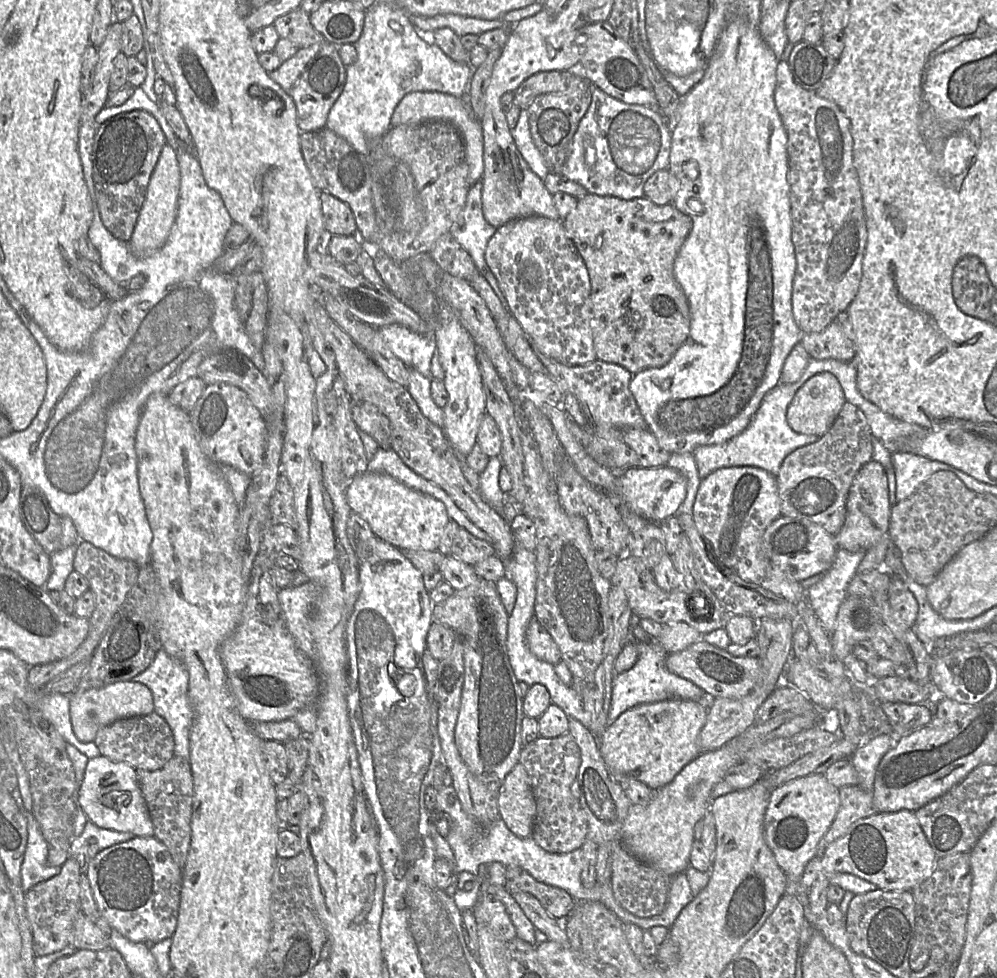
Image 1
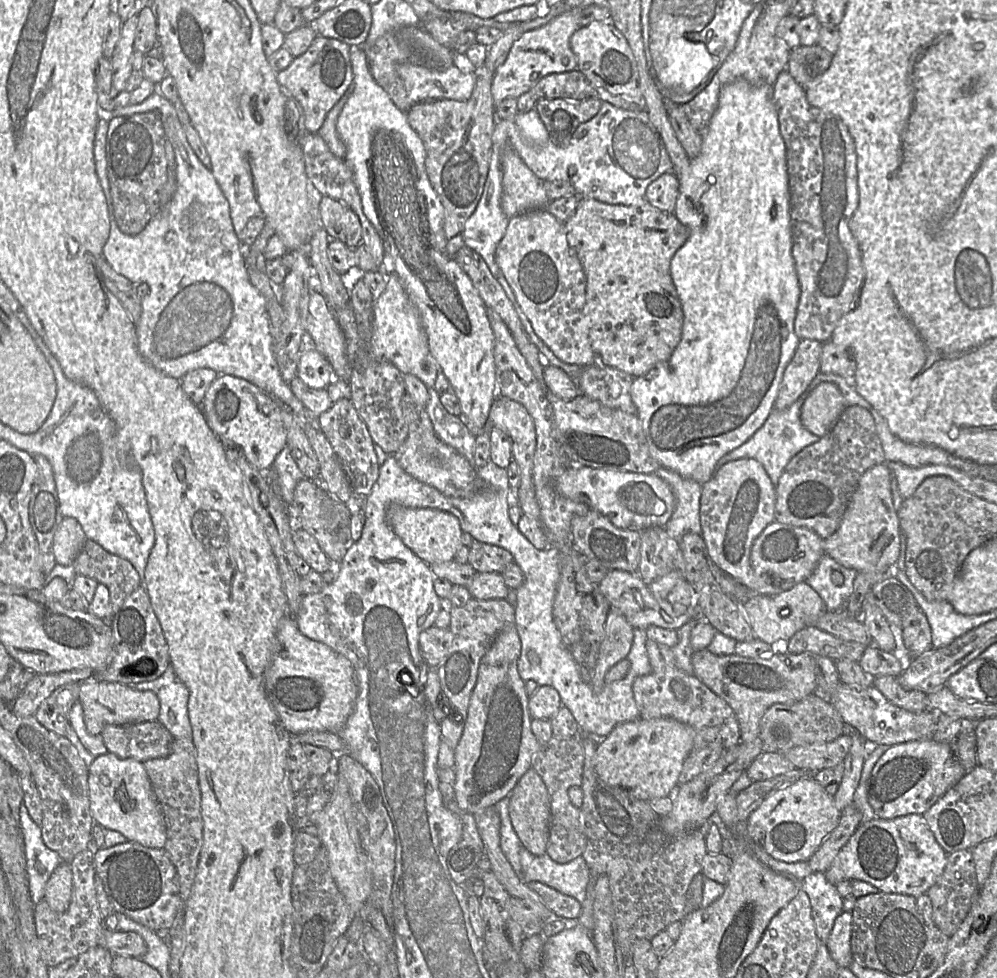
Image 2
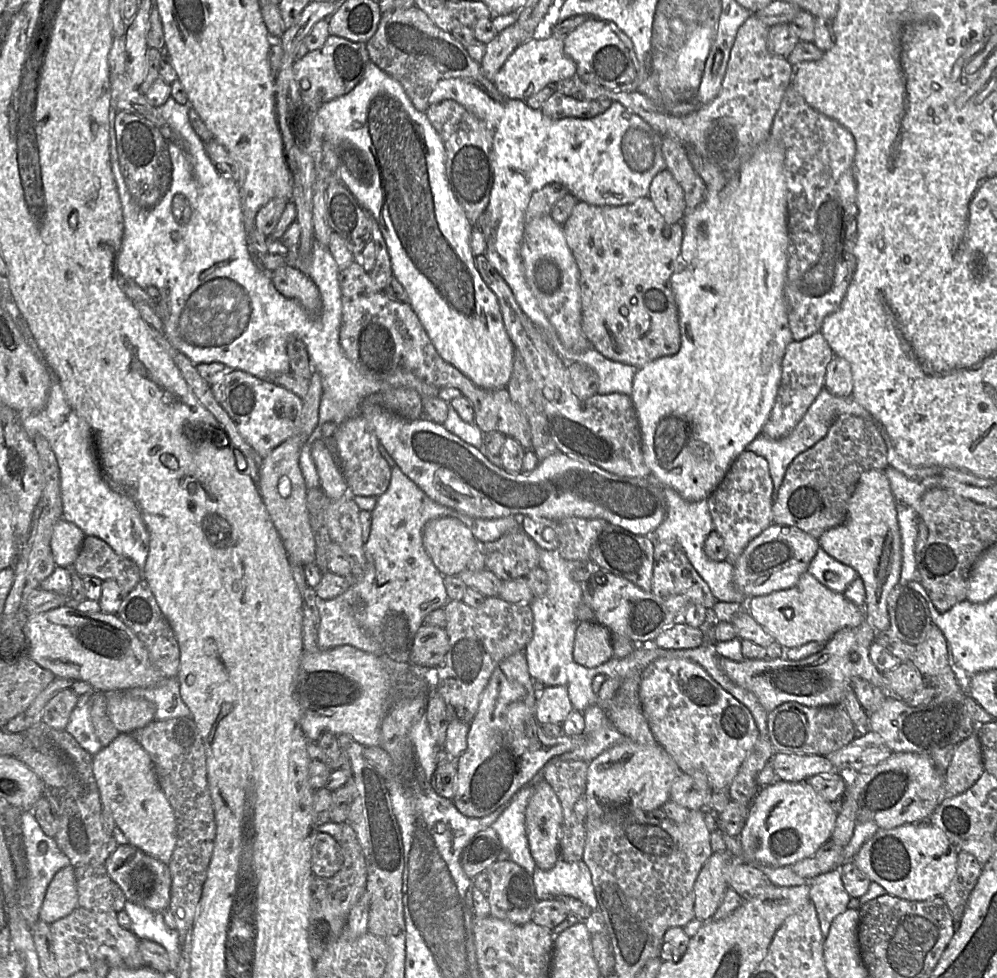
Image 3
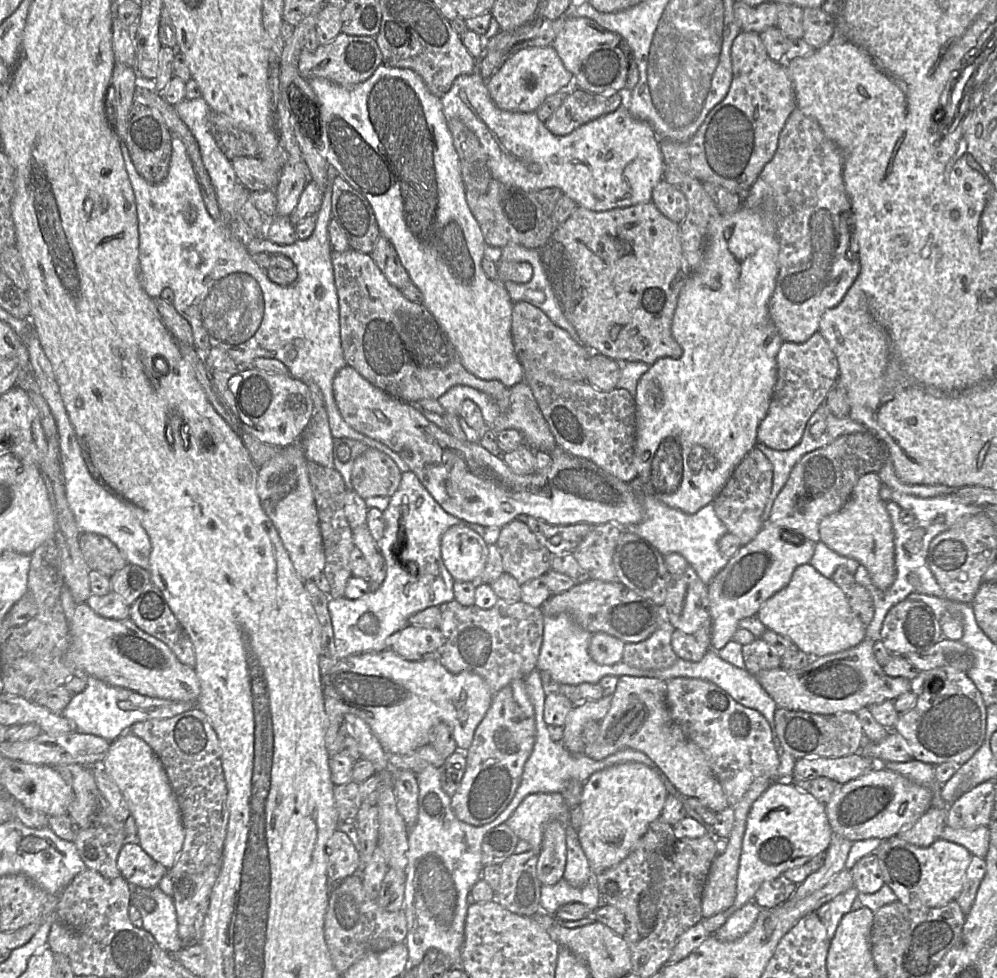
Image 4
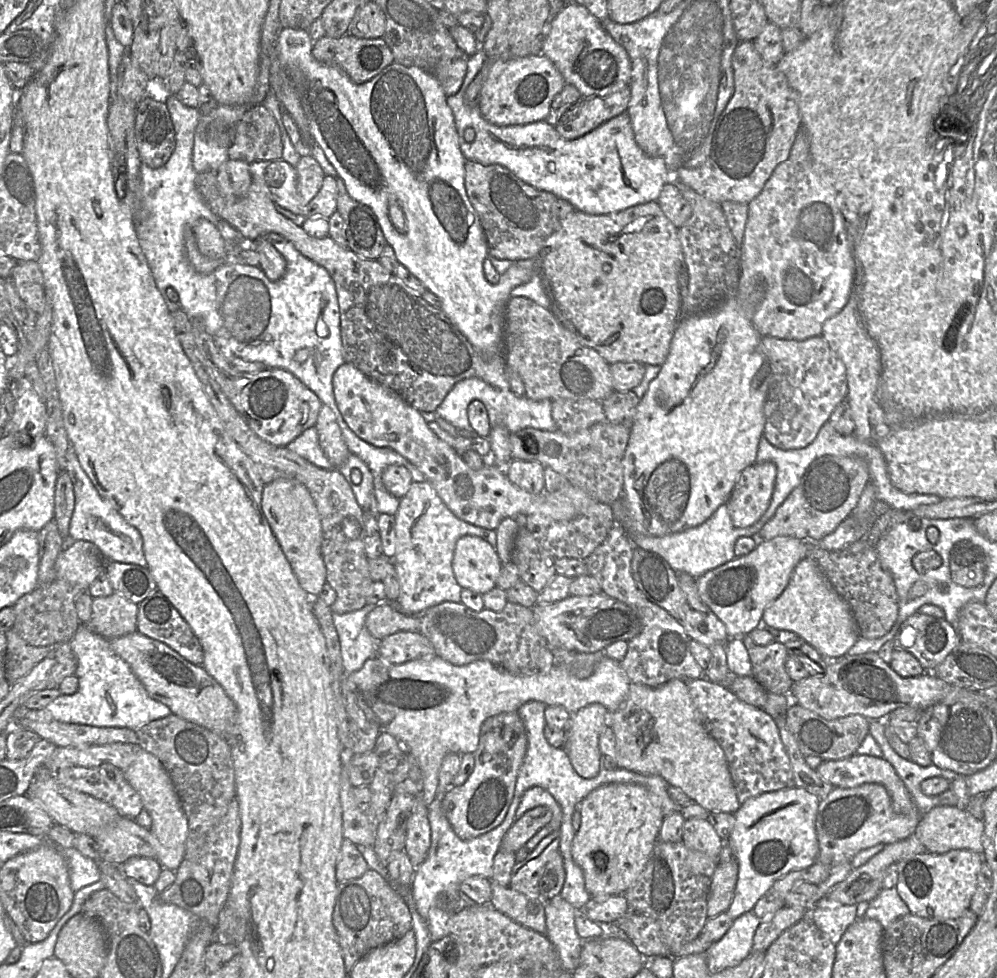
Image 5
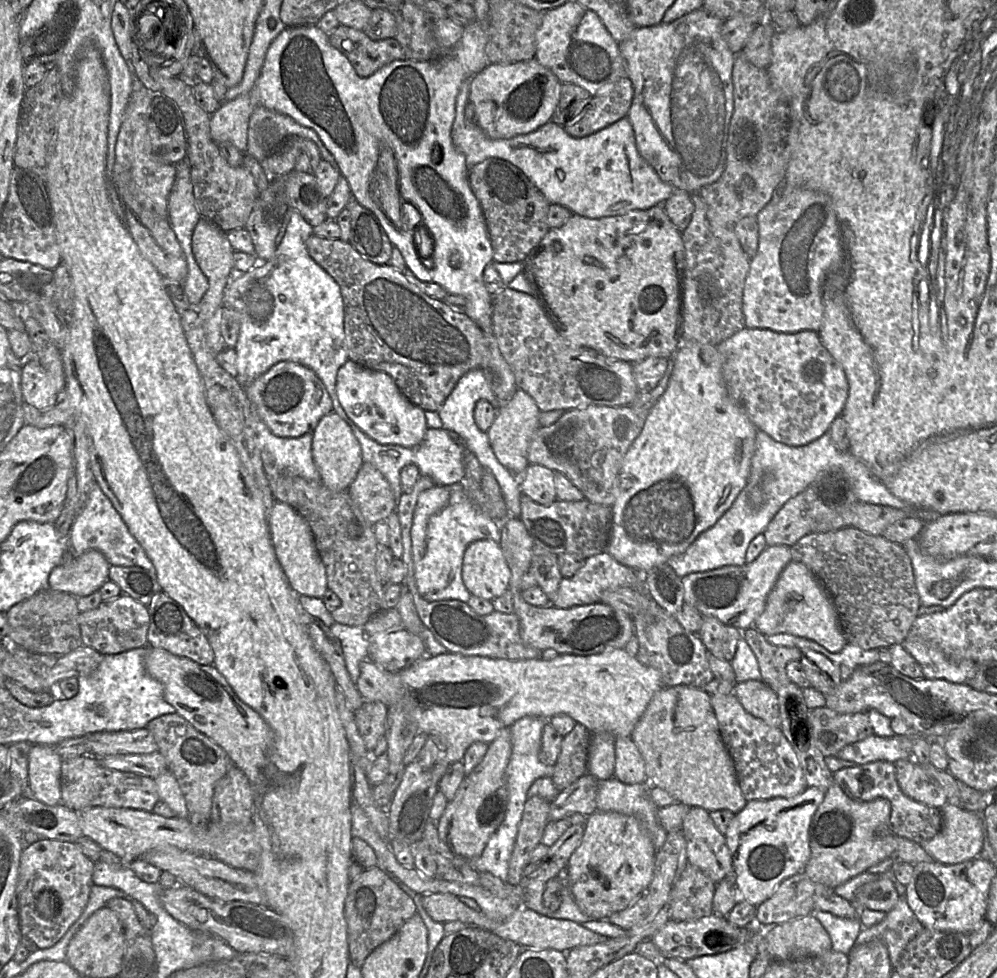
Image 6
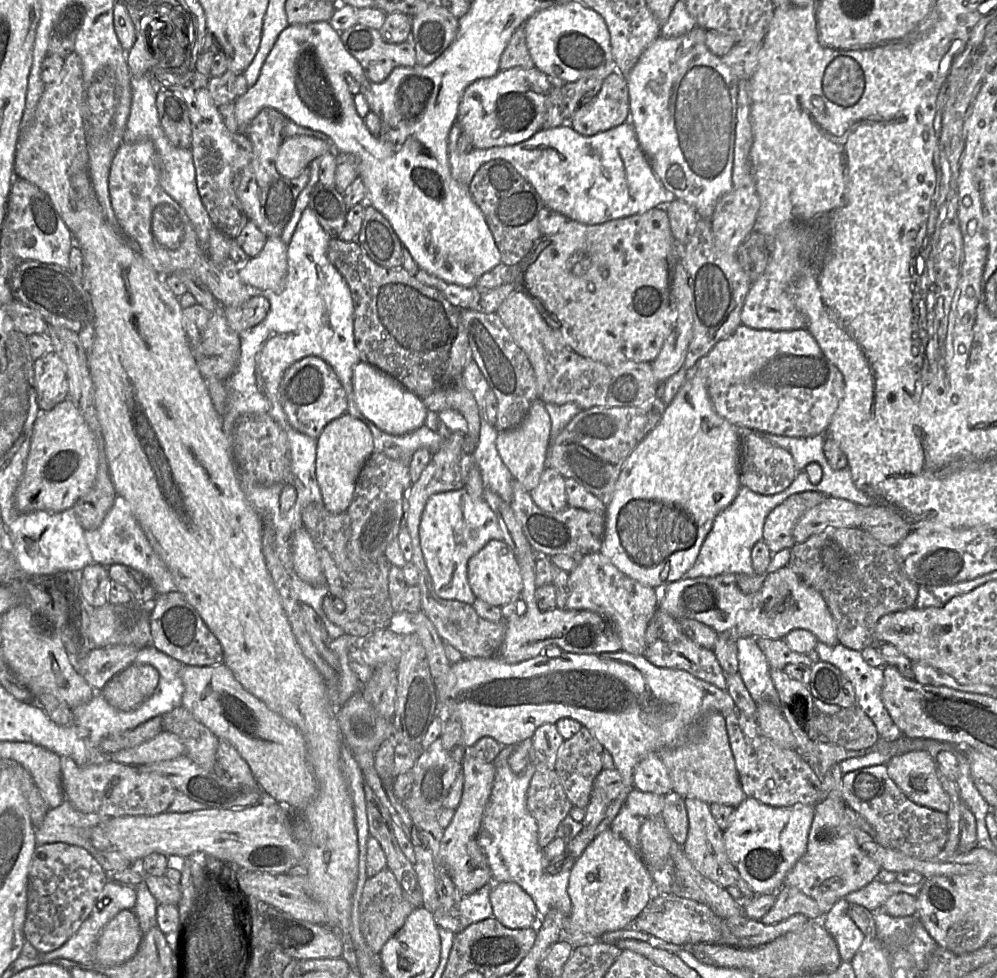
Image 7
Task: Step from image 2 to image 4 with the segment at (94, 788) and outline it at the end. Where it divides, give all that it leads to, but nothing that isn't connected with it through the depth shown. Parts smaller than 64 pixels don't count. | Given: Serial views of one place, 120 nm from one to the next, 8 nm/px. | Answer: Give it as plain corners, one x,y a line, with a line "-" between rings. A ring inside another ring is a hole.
126,731
111,741
101,766
120,789
136,822
136,841
147,854
169,870
182,849
184,828
178,801
161,761
144,740

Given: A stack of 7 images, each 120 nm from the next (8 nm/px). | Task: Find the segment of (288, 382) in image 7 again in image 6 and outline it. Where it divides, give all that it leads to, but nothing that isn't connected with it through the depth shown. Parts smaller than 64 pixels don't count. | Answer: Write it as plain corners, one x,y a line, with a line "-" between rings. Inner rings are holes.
281,361
244,387
258,417
279,437
299,437
316,428
320,419
333,412
333,404
323,382
308,367

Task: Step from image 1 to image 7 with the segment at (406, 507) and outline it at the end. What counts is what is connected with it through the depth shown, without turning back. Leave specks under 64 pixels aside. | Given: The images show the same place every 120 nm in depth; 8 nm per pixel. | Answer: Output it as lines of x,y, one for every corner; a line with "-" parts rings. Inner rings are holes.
490,540
468,561
469,585
478,599
502,607
521,598
523,580
514,552
503,540

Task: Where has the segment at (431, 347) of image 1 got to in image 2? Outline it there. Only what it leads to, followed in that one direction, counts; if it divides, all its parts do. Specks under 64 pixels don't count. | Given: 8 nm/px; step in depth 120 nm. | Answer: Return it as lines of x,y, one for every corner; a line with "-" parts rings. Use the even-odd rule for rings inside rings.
395,273
387,274
385,290
374,301
371,345
377,354
384,355
381,360
389,361
403,374
416,376
428,388
434,387
440,367
430,352
417,309

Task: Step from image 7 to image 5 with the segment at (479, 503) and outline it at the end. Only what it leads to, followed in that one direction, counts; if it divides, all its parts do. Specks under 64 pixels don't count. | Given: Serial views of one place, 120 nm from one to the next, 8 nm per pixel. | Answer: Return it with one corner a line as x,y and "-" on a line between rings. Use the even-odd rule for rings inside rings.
413,481
408,492
400,499
395,518
396,552
392,560
400,582
400,594
393,603
406,615
419,614
443,602
461,602
462,587
456,581
452,561
457,541
466,535
479,537
488,542
493,548
497,547
497,534
489,530
467,523
457,518
445,505
435,488
428,482

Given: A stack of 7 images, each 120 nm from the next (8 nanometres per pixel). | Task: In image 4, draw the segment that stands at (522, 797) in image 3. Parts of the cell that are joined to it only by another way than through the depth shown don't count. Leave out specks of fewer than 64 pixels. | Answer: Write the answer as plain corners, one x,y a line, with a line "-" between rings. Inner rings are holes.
534,793
523,799
505,823
539,854
545,825
557,819
566,827
570,813
561,793

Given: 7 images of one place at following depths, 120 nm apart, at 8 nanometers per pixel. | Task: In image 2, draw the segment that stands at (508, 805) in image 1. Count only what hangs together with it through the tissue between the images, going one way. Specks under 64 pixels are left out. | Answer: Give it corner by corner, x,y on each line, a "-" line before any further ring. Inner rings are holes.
531,767
520,778
509,797
509,816
512,826
526,849
536,856
546,852
549,839
551,805
548,790
536,771

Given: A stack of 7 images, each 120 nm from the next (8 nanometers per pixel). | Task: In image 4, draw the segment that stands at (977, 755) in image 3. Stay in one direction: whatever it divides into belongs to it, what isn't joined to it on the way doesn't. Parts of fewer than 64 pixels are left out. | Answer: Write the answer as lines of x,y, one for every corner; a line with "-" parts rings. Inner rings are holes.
931,806
910,828
906,828
896,836
918,847
929,847
944,828
947,816
945,807

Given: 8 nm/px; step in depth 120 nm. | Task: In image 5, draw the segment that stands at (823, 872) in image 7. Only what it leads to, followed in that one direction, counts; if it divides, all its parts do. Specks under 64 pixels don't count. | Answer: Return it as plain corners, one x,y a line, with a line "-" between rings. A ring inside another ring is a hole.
868,783
854,788
834,787
828,796
820,801
818,808
816,818
816,832
819,843
818,861
830,870
839,864
851,863
855,855
861,850
877,844
892,844
912,836
922,817
919,810
913,811
907,815
895,813
891,797
881,784

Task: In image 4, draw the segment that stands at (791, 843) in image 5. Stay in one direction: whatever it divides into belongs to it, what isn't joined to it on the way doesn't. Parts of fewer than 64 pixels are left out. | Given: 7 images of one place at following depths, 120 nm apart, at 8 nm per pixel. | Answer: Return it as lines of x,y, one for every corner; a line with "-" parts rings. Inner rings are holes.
774,780
753,802
747,815
742,841
736,896
731,906
718,914
701,919
704,928
716,933
728,917
754,899
760,885
780,876
790,868
802,865
822,851
832,838
825,804
811,793
798,788
792,780

